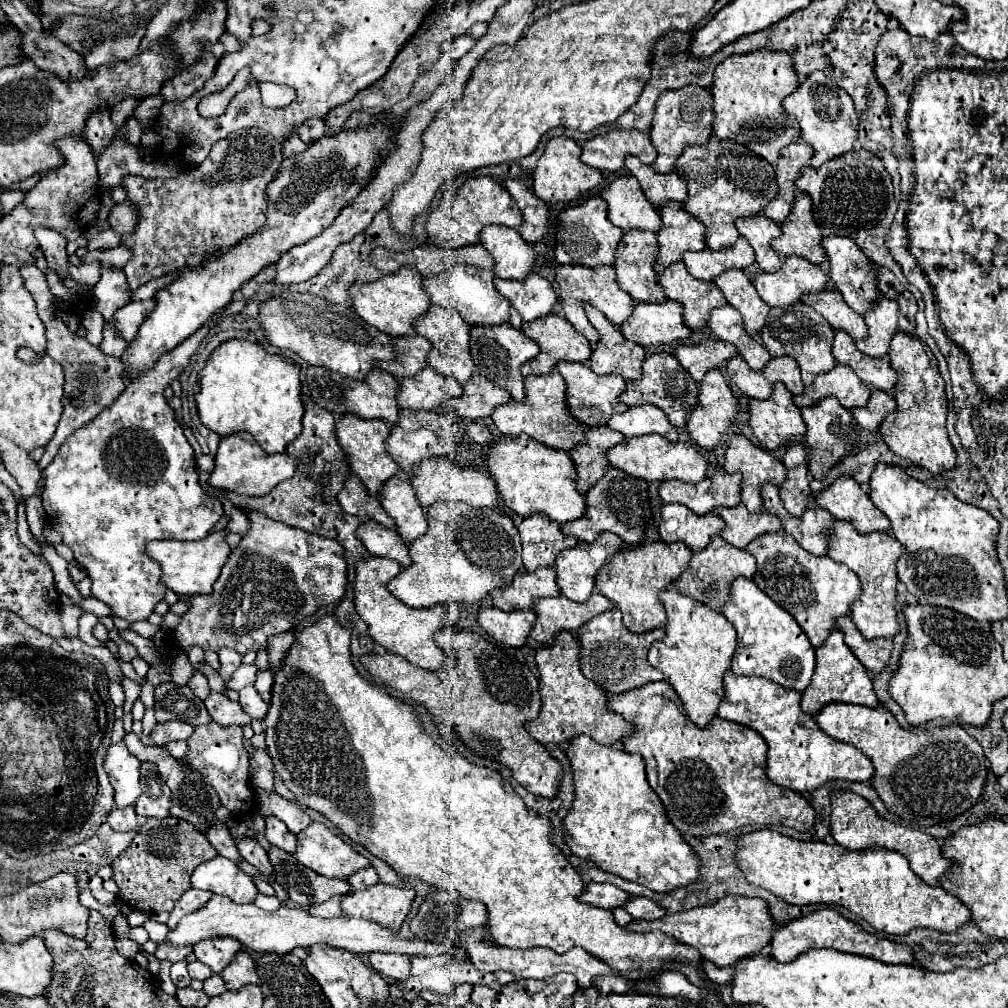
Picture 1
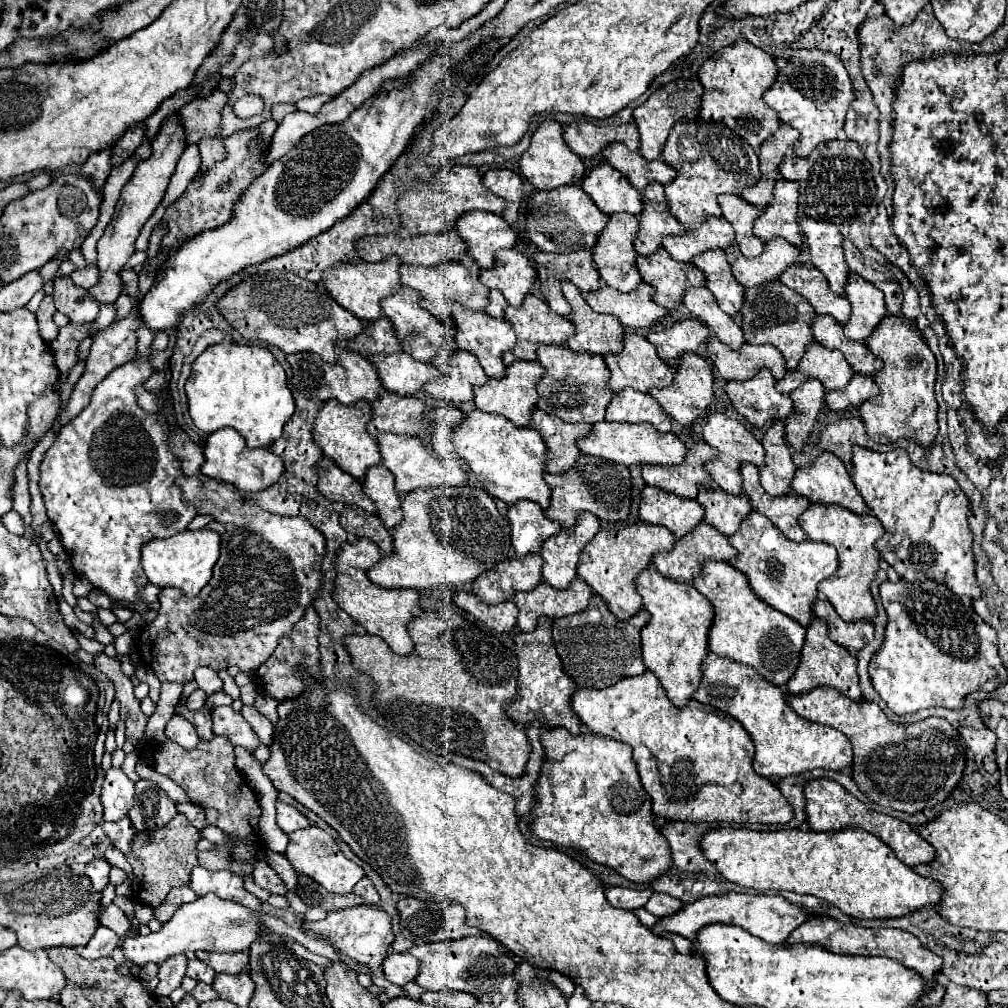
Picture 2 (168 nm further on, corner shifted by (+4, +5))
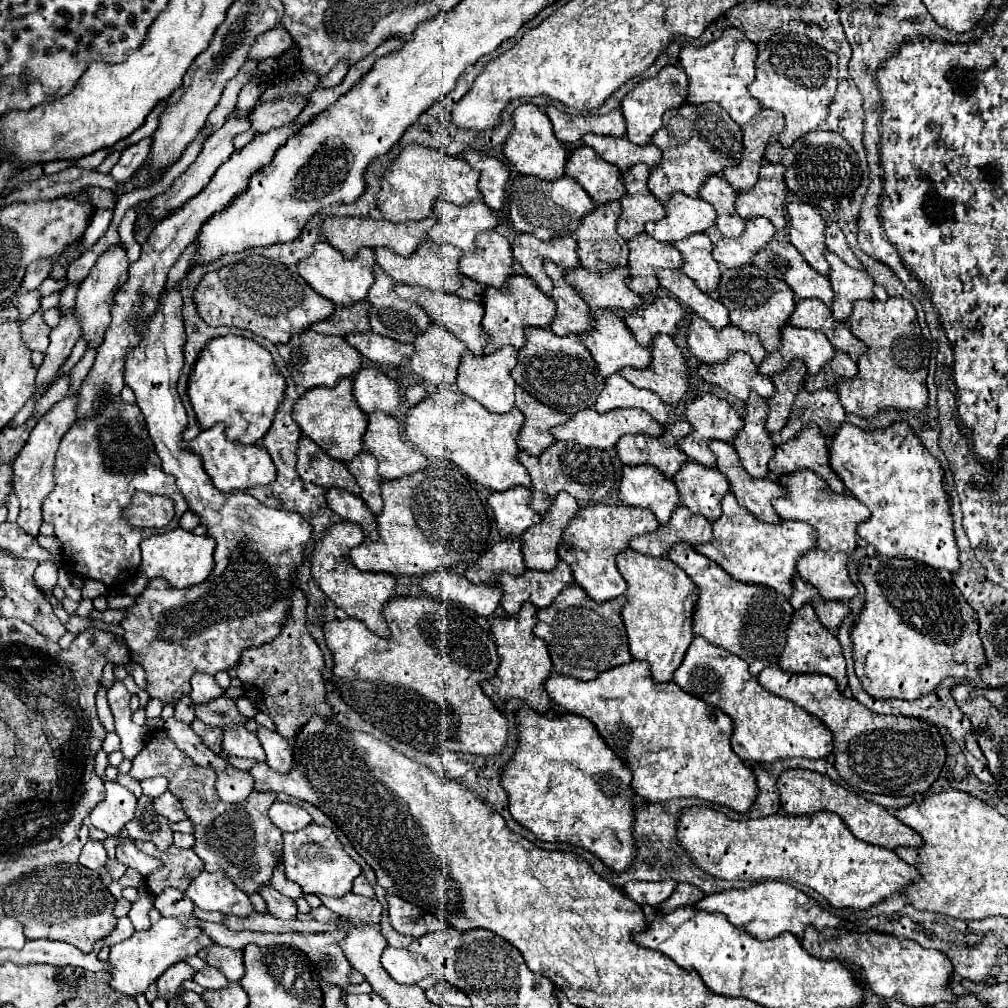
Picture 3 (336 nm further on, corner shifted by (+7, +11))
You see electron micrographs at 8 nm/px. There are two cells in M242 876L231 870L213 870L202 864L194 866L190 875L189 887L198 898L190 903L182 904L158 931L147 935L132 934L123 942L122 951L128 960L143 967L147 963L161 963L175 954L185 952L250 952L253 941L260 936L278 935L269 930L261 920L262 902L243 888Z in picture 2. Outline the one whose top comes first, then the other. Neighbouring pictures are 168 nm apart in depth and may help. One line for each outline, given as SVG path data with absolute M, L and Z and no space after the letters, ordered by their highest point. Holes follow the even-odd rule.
M202 864L194 866L190 875L189 887L198 897L215 893L224 901L237 902L251 910L262 910L262 902L243 888L242 876L231 870L213 870Z
M207 893L190 903L182 904L173 913L169 921L165 922L158 931L147 935L132 934L123 942L122 951L128 960L143 967L147 963L161 963L175 954L185 952L250 952L253 941L260 936L278 935L269 930L261 920L262 910L251 910L237 902L224 901L215 893Z

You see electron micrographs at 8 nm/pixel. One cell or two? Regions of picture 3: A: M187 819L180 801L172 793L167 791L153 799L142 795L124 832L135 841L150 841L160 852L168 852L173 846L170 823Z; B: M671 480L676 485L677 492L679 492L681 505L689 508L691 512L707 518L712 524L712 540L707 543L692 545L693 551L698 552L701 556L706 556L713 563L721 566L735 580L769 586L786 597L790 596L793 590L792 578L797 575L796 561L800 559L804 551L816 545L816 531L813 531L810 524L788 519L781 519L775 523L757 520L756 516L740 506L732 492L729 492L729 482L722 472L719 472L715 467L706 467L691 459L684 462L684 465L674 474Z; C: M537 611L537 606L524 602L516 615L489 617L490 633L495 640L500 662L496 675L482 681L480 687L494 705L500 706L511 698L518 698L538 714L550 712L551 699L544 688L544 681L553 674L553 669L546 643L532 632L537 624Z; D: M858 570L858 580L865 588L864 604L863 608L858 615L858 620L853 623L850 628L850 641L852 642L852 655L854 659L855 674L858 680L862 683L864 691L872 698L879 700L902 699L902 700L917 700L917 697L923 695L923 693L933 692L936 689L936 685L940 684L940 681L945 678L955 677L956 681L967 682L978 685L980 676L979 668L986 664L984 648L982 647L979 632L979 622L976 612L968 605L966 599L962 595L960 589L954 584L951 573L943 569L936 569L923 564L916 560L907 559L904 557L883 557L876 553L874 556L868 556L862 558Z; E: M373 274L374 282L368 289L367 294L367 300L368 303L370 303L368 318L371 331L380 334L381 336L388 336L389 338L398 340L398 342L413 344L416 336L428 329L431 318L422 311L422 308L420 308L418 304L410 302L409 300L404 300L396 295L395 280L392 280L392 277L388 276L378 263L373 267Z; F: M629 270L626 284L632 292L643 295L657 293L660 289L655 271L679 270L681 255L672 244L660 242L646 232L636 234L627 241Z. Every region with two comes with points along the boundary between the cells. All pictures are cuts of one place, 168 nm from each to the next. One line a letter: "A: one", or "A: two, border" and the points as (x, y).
A: two, border (152, 799), (151, 805), (153, 808), (171, 822)
B: two, border (728, 492), (720, 500), (719, 518), (710, 522)
C: one
D: one
E: one
F: one

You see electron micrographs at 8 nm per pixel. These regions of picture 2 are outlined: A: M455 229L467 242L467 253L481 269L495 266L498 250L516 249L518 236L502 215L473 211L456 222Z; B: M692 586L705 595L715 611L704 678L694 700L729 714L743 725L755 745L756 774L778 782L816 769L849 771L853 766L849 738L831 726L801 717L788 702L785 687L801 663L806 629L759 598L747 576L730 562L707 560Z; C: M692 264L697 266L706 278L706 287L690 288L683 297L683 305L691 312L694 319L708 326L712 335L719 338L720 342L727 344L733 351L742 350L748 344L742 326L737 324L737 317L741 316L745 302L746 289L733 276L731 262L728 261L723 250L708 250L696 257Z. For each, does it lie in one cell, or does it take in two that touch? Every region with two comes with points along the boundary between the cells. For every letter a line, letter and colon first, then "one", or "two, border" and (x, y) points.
A: one
B: two, border (710, 652), (754, 667), (769, 681), (784, 688)
C: two, border (705, 287), (712, 294), (716, 303), (727, 314), (736, 318)

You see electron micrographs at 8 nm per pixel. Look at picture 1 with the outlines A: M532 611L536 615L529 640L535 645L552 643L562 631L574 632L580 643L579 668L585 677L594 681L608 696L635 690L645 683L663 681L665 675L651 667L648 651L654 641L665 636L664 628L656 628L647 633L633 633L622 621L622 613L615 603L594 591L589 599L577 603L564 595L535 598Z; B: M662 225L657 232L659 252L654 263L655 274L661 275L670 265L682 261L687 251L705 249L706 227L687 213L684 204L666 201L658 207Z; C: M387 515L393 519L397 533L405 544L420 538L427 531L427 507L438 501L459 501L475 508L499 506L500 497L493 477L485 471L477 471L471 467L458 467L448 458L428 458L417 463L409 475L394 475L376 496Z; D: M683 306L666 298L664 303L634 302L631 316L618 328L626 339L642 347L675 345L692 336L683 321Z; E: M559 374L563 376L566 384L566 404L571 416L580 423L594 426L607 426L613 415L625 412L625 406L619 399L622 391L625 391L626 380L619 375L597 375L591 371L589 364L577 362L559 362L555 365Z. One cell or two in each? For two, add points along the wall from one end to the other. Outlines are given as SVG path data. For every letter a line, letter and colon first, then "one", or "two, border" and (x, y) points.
A: two, border (615, 606), (585, 622), (575, 633)
B: one
C: two, border (405, 476), (414, 492), (415, 500), (425, 510)
D: one
E: one

